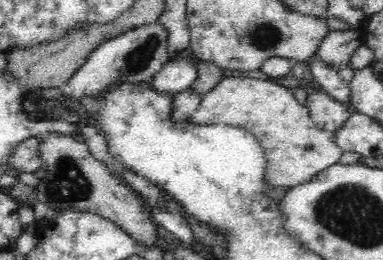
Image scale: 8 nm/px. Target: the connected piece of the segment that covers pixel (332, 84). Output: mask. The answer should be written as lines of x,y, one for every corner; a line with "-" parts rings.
316,56
307,60
307,66
311,72
313,84
325,91
333,100
341,103
350,103
351,89
350,83
341,79
337,70
329,68
323,64

